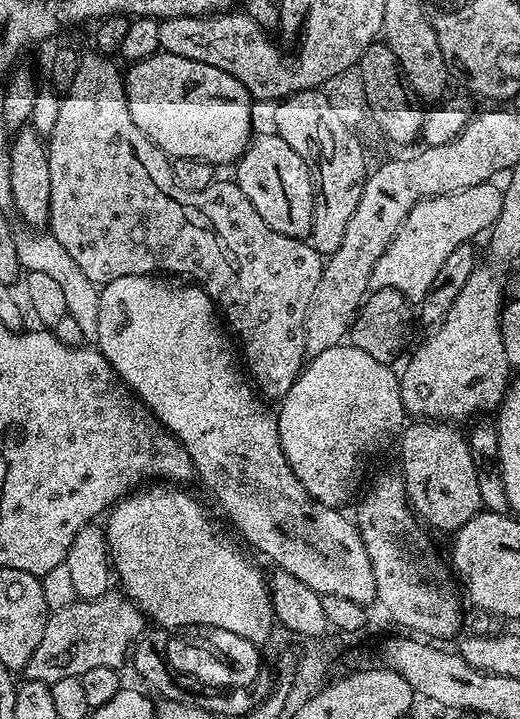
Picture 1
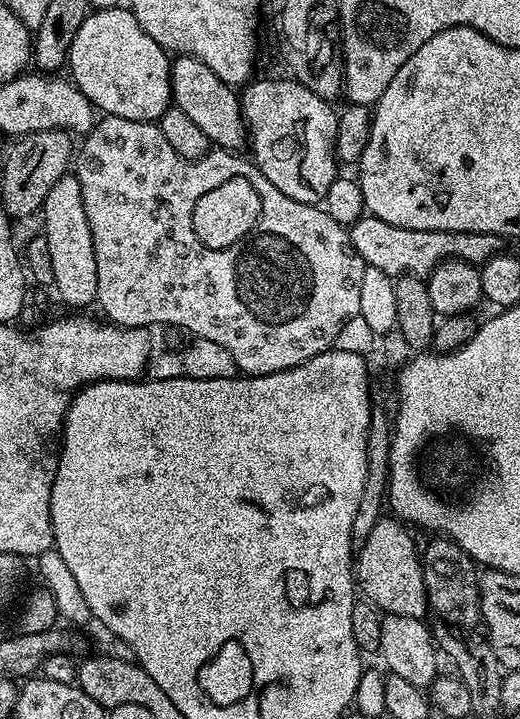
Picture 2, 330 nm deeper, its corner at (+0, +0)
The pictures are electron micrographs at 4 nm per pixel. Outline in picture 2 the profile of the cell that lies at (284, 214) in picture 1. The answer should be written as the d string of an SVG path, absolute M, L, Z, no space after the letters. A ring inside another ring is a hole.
M177 55L171 61L172 104L183 110L195 124L206 133L206 138L218 148L240 150L246 144L244 115L240 109L240 98L237 89L231 84L222 82L206 62L193 56Z

